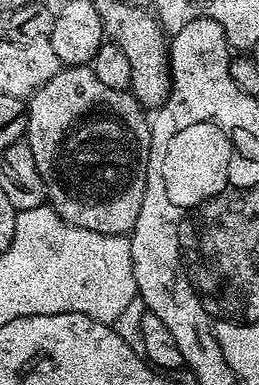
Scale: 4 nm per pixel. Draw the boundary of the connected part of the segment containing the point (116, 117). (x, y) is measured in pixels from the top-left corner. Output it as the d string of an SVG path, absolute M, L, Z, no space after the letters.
M62 66L61 70L55 73L55 77L51 77L51 81L47 81L47 85L43 85L36 93L29 96L27 114L29 117L27 142L31 149L31 154L35 157L35 169L39 169L39 177L43 177L48 206L57 211L59 217L63 217L63 221L67 221L79 229L91 229L95 233L107 233L108 235L129 235L139 217L139 209L143 209L143 193L145 192L145 182L147 181L145 164L149 162L149 128L151 123L140 101L129 91L110 89L109 86L103 85L103 81L99 81L99 77L95 77L92 66Z

